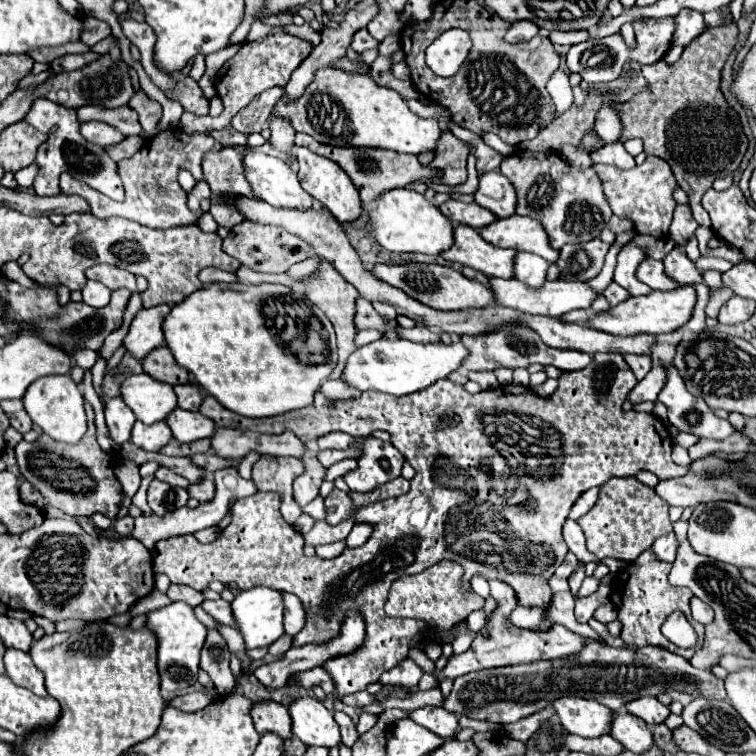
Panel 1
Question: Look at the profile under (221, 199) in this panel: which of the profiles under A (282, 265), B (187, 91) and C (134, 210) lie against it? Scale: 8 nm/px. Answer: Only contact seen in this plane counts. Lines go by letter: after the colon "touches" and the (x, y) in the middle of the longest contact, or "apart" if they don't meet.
A: touches (237, 224)
B: apart
C: touches (203, 156)

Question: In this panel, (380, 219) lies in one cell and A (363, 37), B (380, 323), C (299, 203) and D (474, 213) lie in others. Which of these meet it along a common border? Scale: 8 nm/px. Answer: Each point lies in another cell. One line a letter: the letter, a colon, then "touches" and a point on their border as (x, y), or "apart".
A: apart
B: apart
C: apart
D: touches (446, 216)

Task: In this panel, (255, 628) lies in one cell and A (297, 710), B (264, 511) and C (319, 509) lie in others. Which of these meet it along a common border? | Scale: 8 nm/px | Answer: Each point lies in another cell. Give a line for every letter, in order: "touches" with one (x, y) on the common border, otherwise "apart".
A: apart
B: touches (264, 586)
C: apart

